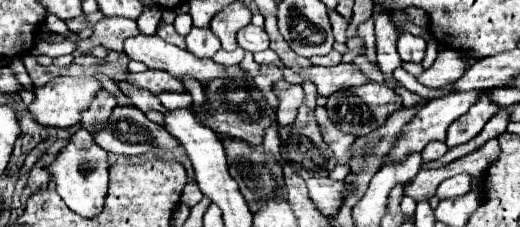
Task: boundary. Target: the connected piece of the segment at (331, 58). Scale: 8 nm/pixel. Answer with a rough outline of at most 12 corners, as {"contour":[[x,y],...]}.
{"contour":[[336,50],[310,58],[314,66],[336,66],[342,62]]}

